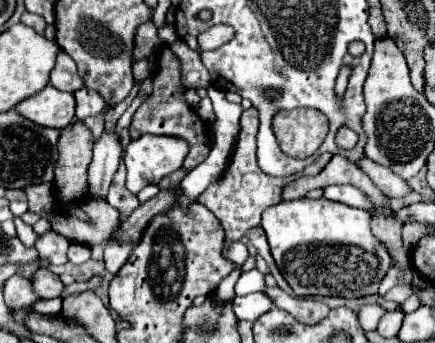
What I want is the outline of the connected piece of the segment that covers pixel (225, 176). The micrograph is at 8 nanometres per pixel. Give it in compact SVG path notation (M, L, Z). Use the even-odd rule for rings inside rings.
M254 108L244 110L242 118L240 118L240 132L236 138L236 146L232 152L230 162L226 164L226 168L220 172L218 180L212 182L200 196L198 196L198 204L206 206L220 222L222 230L224 230L224 242L232 244L238 242L248 228L260 224L260 216L264 212L264 208L278 204L281 198L282 189L286 184L304 176L316 176L332 158L330 154L322 154L316 158L314 164L310 164L302 173L293 174L286 177L272 177L262 174L256 168L256 130L258 130L258 112Z

